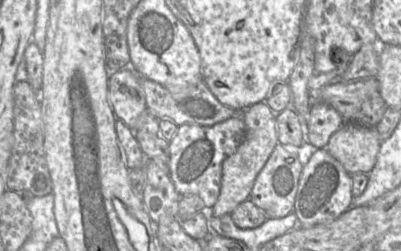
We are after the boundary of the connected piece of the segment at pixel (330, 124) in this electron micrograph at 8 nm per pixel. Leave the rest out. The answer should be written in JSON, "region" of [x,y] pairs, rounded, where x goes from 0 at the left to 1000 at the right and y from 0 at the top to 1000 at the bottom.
{"region":[[[786,406],[773,430],[763,566],[783,594],[815,594],[823,546],[858,494],[858,474],[828,422]]]}

